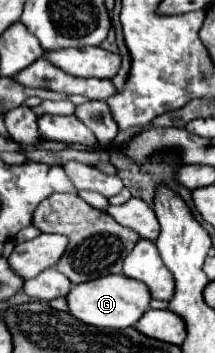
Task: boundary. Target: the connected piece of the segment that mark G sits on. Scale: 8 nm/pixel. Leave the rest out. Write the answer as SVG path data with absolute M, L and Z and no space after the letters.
M106 275L92 281L86 281L82 285L74 285L70 289L70 295L66 295L68 313L74 315L74 319L94 325L94 327L110 327L110 329L126 329L132 327L148 309L150 303L150 291L144 283L126 279L124 275Z

